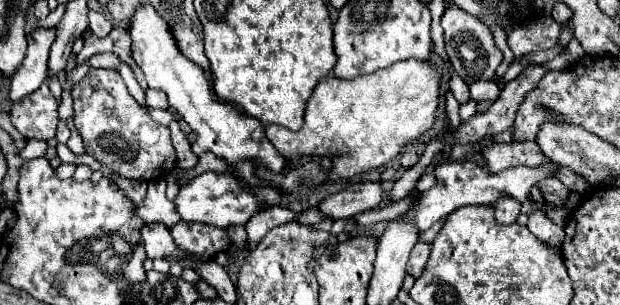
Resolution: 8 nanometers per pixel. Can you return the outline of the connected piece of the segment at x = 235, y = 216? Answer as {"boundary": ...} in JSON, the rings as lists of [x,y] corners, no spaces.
{"boundary":[[[203,172],[195,176],[189,184],[179,188],[179,194],[175,198],[177,212],[181,214],[181,220],[185,222],[201,222],[215,228],[227,228],[245,224],[255,212],[257,212],[257,198],[243,190],[241,184],[229,176],[229,174],[217,174],[217,172]]]}

